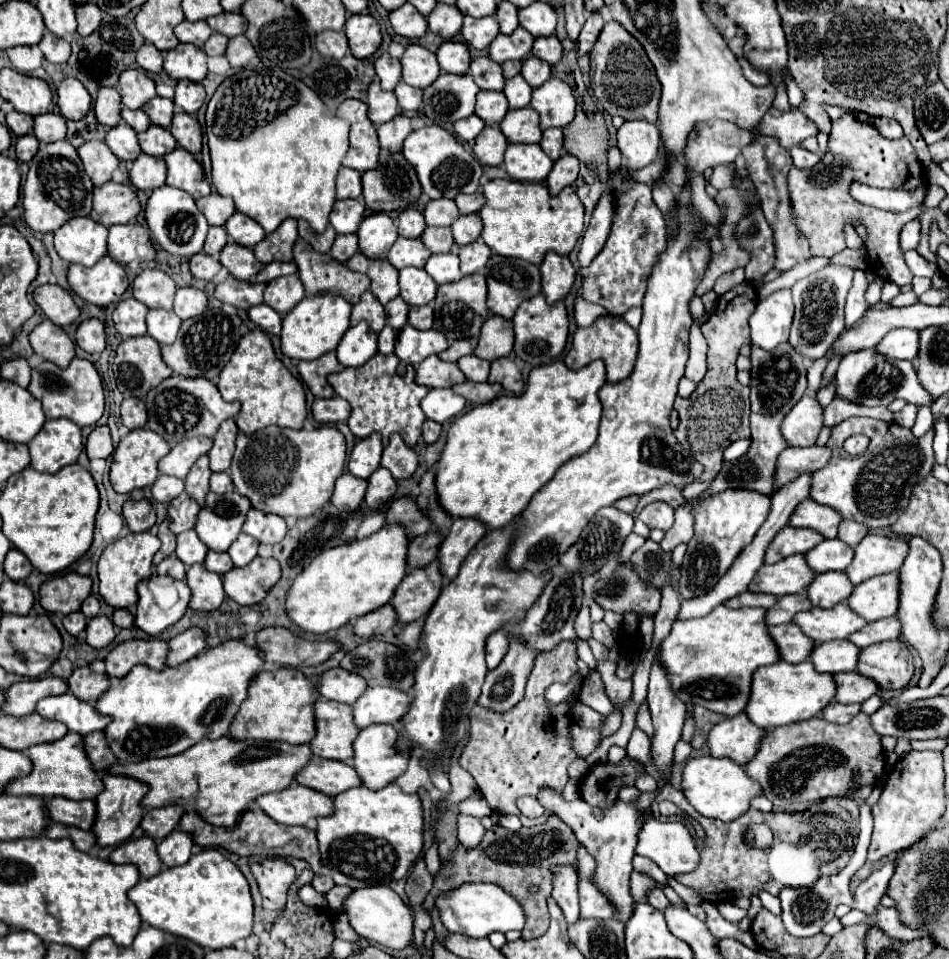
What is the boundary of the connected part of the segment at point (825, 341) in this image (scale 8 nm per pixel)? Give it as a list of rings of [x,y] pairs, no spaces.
[[[826,265],[824,269],[800,279],[792,287],[796,315],[790,331],[790,345],[808,359],[820,359],[844,329],[844,305],[852,287],[852,269],[844,265]]]

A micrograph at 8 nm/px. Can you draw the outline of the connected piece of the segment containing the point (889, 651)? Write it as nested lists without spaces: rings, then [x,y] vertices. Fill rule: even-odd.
[[[882,641],[862,649],[858,657],[858,671],[866,677],[872,677],[882,689],[904,689],[914,675],[914,661],[902,641]]]

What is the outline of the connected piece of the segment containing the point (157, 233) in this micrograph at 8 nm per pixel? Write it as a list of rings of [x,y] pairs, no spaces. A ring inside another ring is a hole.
[[[164,185],[164,187],[156,187],[152,191],[152,195],[148,197],[146,203],[146,223],[150,229],[152,239],[168,253],[178,255],[178,257],[192,257],[196,253],[202,251],[204,241],[206,241],[206,233],[208,233],[208,221],[206,217],[198,211],[194,197],[190,197],[186,191]]]

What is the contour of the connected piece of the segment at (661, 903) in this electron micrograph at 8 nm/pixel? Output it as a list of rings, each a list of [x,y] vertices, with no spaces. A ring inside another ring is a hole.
[[[652,887],[648,891],[648,895],[646,895],[646,903],[652,905],[652,907],[656,907],[656,909],[666,909],[666,905],[670,905],[670,901],[666,899],[662,887]]]

